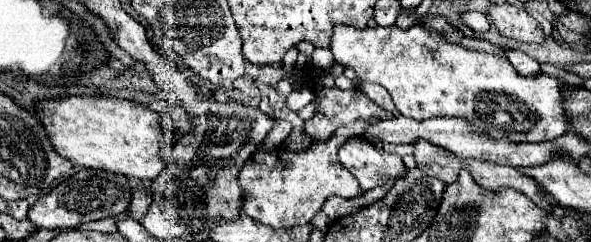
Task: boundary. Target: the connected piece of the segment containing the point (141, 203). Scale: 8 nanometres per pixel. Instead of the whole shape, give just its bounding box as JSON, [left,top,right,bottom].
[129,190,151,220]

